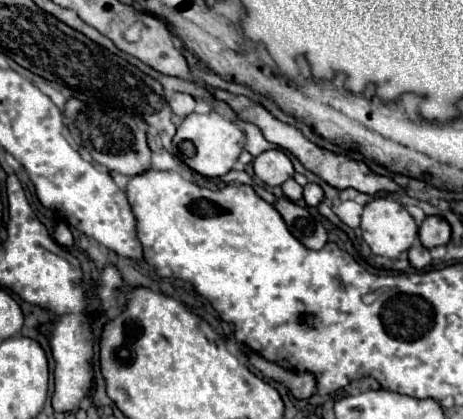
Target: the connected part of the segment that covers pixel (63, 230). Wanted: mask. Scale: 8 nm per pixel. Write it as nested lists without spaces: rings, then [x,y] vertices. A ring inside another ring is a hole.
[[[60,222],[55,227],[54,238],[62,246],[69,247],[74,244],[74,238],[71,233],[71,230],[69,226],[64,222]]]

